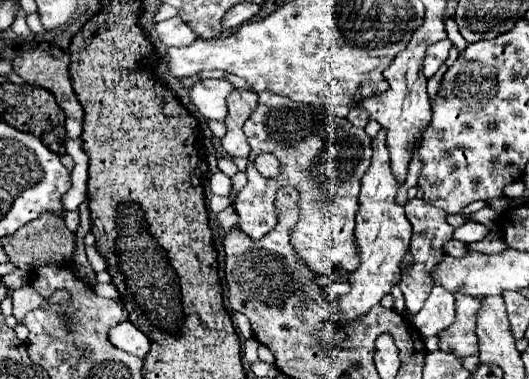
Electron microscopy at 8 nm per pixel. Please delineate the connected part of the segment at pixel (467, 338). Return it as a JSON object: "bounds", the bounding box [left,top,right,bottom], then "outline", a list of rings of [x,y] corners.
{"bounds":[440,292,482,356],"outline":[[[462,292],[454,294],[456,298],[456,320],[446,332],[440,336],[440,350],[454,352],[456,356],[478,354],[478,338],[476,338],[476,314],[482,308],[482,300],[472,296],[462,296]]]}

